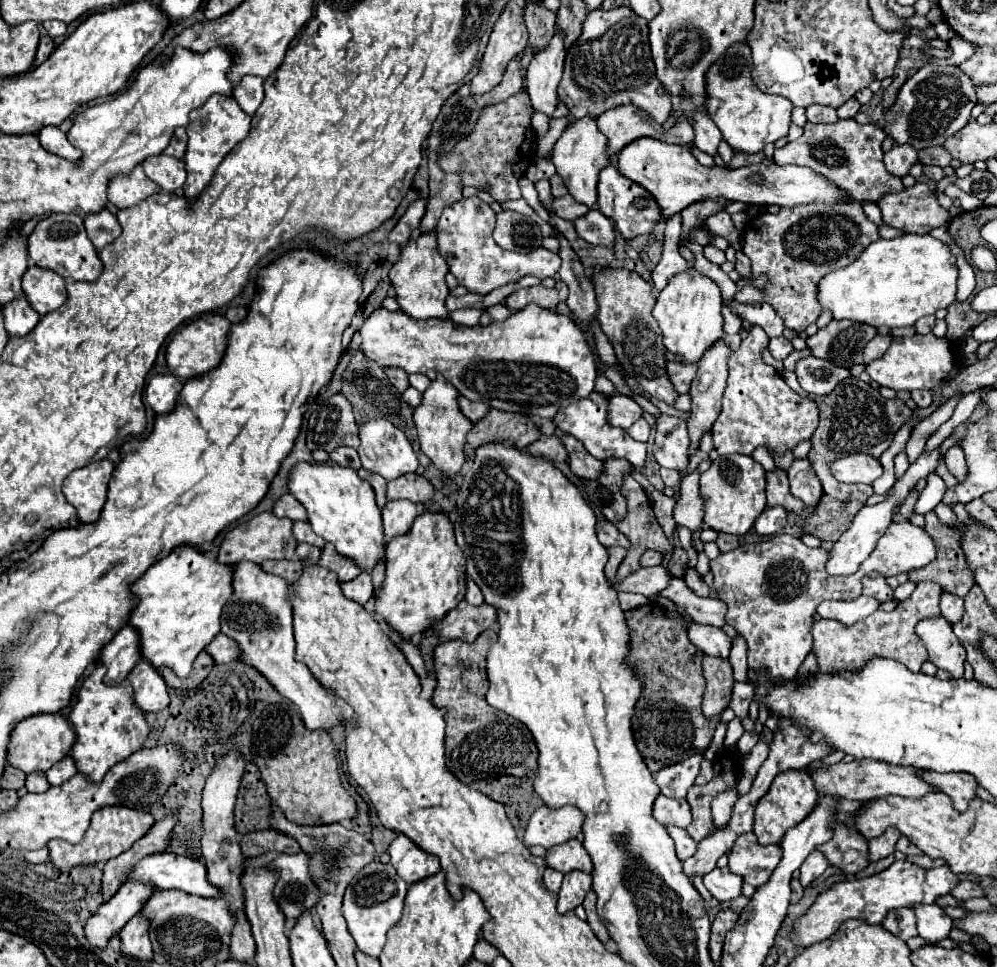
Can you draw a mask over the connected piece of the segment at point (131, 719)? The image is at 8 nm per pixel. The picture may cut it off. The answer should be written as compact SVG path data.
M99 665L83 681L83 685L79 689L77 703L69 715L69 721L73 723L73 727L77 731L77 741L71 749L73 757L71 755L63 757L45 773L47 781L51 785L65 783L73 775L77 775L77 769L81 773L85 773L91 781L99 783L115 763L119 763L125 757L129 757L131 753L139 751L151 733L151 727L145 721L145 713L137 711L137 707L133 707L133 691L129 691L129 685L121 683L117 687L109 687L103 683L103 677L105 677L105 667Z

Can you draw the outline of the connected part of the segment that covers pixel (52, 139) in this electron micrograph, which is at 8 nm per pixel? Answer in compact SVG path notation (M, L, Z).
M49 125L49 127L43 127L41 131L39 131L39 143L47 149L47 151L51 151L51 153L57 153L59 157L63 157L63 159L77 159L79 157L79 151L67 141L67 135L59 129L59 127L53 127L53 125Z

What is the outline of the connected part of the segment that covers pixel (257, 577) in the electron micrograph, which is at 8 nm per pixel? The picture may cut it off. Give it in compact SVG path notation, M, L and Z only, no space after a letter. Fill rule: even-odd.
M241 561L235 565L233 589L235 593L221 615L221 633L239 643L241 661L253 665L283 697L293 701L299 707L303 723L309 729L333 729L341 725L341 719L351 717L351 707L341 703L333 693L329 693L303 663L295 661L293 607L289 603L289 583L277 575L261 571L261 565L257 563Z

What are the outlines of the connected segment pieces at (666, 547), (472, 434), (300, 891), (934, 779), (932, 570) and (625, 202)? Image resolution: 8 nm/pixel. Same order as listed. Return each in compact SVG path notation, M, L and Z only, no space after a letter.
M625 475L623 477L623 495L627 497L627 517L623 519L623 523L617 525L617 529L629 537L631 541L631 549L627 551L627 557L623 559L619 571L617 571L617 579L625 579L625 575L631 575L633 571L641 569L641 555L647 551L647 549L655 549L655 551L661 551L661 553L673 553L673 545L669 541L669 537L665 535L663 527L659 525L655 513L653 513L653 507L649 503L649 497L645 493L645 489L641 487L641 483L637 483L631 475Z
M491 409L489 415L485 415L485 419L479 419L473 425L473 431L469 431L465 451L467 459L473 459L473 451L489 441L505 441L513 443L519 449L525 449L539 437L541 437L539 427L527 415Z
M303 851L297 855L279 855L273 859L273 867L281 869L279 883L275 885L275 899L279 899L279 907L287 919L297 919L303 915L303 911L309 911L317 905L317 899L321 899L321 889L315 885L313 873L309 871L309 857Z
M923 771L923 777L931 785L935 785L939 791L947 793L953 799L953 805L957 807L957 811L965 811L969 807L971 799L977 797L979 783L975 783L973 775L969 775L969 773L941 775L941 773L933 773L933 771Z
M929 511L925 515L925 529L927 533L933 537L935 545L937 545L937 559L933 563L929 563L927 567L921 567L921 569L913 569L909 571L909 579L913 583L919 583L919 581L933 581L937 585L943 587L943 591L949 591L953 595L959 595L959 597L965 597L969 593L969 589L975 585L973 581L973 571L967 567L967 561L965 561L965 555L963 555L963 549L961 549L961 531L957 527L947 527L939 521L939 517L935 515L935 511Z
M607 165L601 173L599 173L599 183L597 183L597 195L599 195L599 207L601 213L609 219L615 221L617 231L627 239L635 239L641 235L651 235L653 229L659 225L661 221L661 207L657 201L653 201L653 197L649 195L649 191L643 191L643 187L639 183L633 183L631 179L623 177L615 165Z

